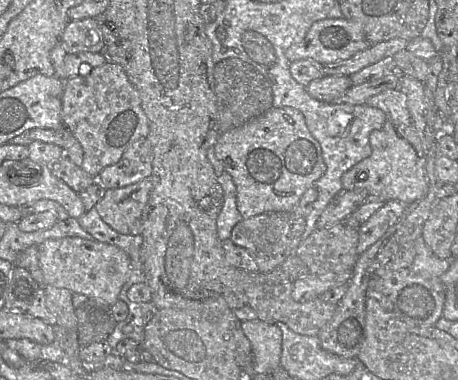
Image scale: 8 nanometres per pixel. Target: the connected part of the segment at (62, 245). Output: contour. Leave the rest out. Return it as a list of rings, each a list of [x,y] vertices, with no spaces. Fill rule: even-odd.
[[[81,237],[47,239],[39,245],[39,267],[46,284],[82,294],[112,306],[132,271],[128,254],[119,247]]]

